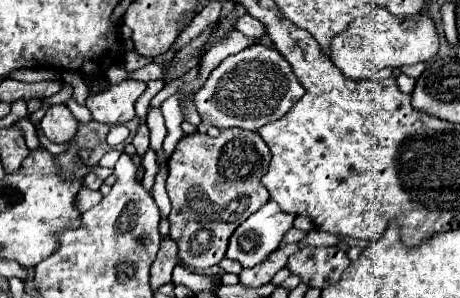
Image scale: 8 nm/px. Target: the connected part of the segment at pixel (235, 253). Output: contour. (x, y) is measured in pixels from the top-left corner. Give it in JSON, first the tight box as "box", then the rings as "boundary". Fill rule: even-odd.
{"box":[225,200,293,268],"boundary":[[[269,200],[237,226],[225,256],[241,262],[243,268],[255,266],[281,246],[283,234],[293,226],[293,220],[293,214],[281,212],[281,208]]]}

